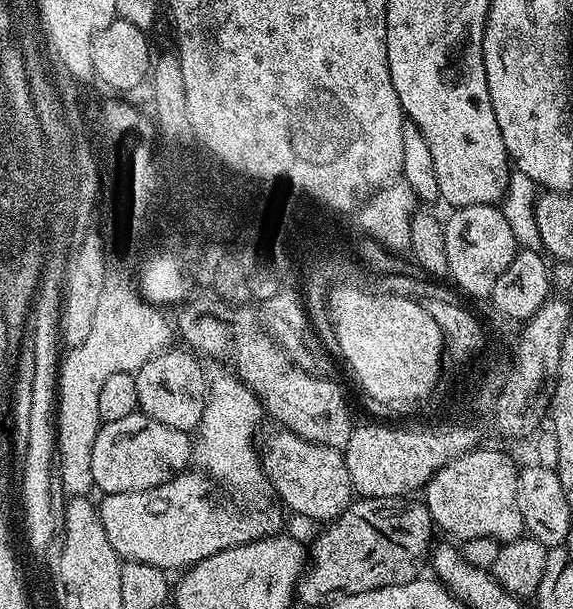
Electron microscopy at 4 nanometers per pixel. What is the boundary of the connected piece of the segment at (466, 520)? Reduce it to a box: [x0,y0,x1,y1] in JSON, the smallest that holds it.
[424,449,524,544]

